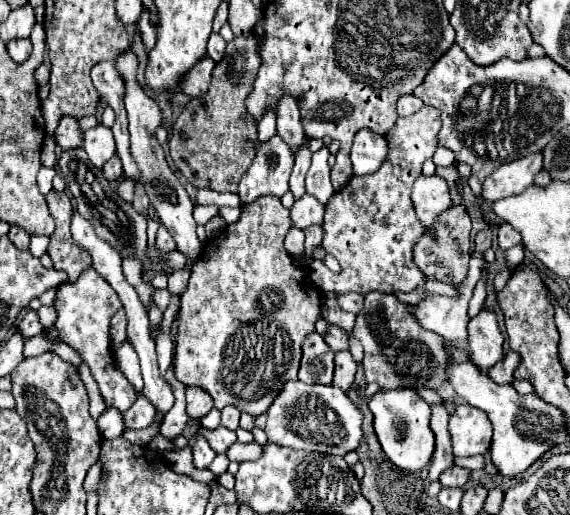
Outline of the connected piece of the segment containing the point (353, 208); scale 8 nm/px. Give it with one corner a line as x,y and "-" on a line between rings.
423,106
419,112
399,118
395,122
395,126
391,128
391,132
385,134
385,138
389,142
389,152
387,152
387,158
381,164
381,168
369,176
361,176
361,178
353,176
343,190
335,192
329,198
329,202
325,204
325,218
323,218
325,240
321,242
321,246
325,248
327,254
331,254
339,260
341,272
335,276
336,273
327,268
323,261
314,260
309,265
309,278
313,280
313,284
317,284
317,288
329,290
335,294
349,294
349,292
367,294
371,290
411,292
419,284
425,282
425,276
413,264
413,256
411,256
413,244
419,236
423,236
425,228
421,226
421,222
415,216
409,192
413,186
413,178
417,178
421,174
423,162
427,158
431,158
437,150
437,132
439,130
441,130
441,116
431,106

